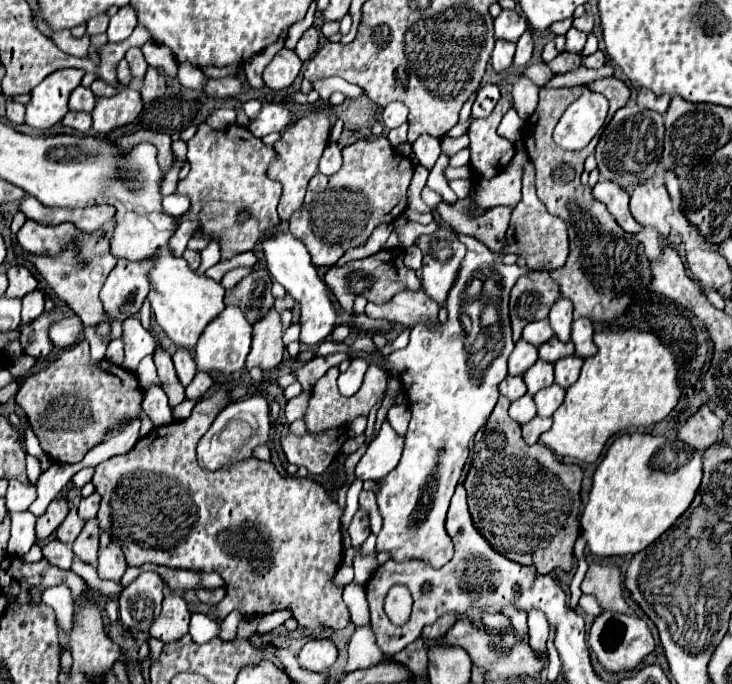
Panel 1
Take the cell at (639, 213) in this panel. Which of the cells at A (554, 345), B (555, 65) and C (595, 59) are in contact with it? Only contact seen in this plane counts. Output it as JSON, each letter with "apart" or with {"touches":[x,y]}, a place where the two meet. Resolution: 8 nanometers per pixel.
{"A":"apart","B":"apart","C":"apart"}

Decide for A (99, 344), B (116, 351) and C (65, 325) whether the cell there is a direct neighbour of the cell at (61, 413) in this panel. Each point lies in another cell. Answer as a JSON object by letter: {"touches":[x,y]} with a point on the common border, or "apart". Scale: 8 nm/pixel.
{"A":{"touches":[90,352]},"B":{"touches":[119,366]},"C":{"touches":[74,343]}}

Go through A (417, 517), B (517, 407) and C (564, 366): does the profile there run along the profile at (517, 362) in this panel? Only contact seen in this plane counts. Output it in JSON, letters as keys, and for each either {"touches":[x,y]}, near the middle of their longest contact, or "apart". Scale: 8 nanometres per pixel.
{"A":{"touches":[507,364]},"B":"apart","C":"apart"}

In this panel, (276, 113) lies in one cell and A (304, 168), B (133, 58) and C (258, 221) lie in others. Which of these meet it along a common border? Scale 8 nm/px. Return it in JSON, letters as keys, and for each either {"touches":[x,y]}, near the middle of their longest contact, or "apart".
{"A":{"touches":[290,125]},"B":"apart","C":{"touches":[253,133]}}

